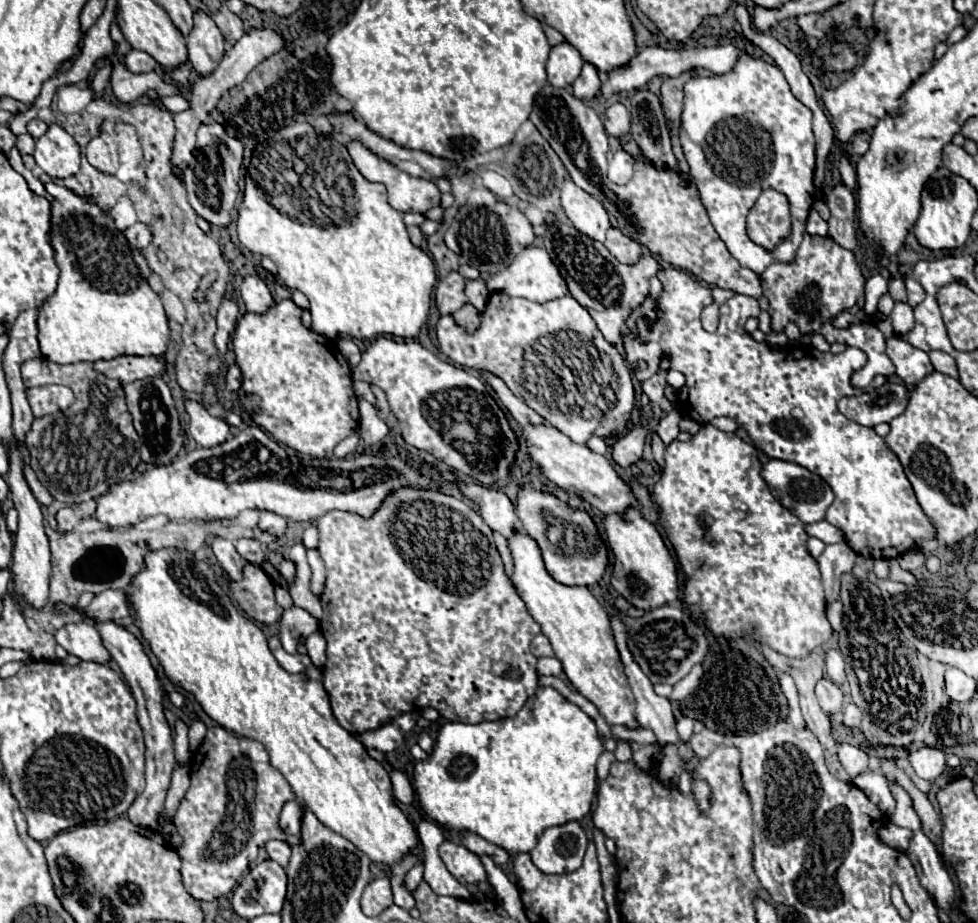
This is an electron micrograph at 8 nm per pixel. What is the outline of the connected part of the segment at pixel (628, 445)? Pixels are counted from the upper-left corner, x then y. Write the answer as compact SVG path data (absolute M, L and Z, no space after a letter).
M638 425L632 431L628 431L624 437L620 437L614 443L612 449L612 459L620 465L620 467L630 467L632 463L636 463L642 457L642 449L644 449L644 441L648 437L650 429Z

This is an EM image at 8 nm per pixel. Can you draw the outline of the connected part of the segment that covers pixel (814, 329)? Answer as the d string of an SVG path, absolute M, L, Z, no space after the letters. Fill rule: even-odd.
M804 235L794 261L782 263L774 261L762 275L762 289L770 301L768 313L772 315L772 329L784 331L788 321L796 321L802 333L818 333L820 327L834 319L840 311L854 305L864 307L864 285L860 265L854 259L854 253L842 249L830 237Z

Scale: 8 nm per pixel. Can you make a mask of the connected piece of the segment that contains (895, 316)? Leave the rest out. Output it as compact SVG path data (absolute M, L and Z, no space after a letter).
M896 303L894 311L892 311L892 325L896 333L908 333L914 325L914 315L912 315L912 307L906 303Z

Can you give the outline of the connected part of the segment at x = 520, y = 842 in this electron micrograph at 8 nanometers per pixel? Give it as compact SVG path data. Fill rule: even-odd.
M538 687L538 691L526 701L526 705L518 711L518 715L508 717L508 719L500 719L500 721L482 721L476 725L466 725L466 723L444 723L438 731L438 743L432 749L432 753L428 755L426 761L416 761L414 765L414 791L420 803L420 809L426 813L428 819L436 821L438 825L444 825L446 829L452 831L468 831L468 833L476 833L478 837L506 849L510 855L516 853L526 853L532 851L534 845L538 843L538 837L542 835L542 831L546 827L554 827L554 825L564 825L568 821L580 821L592 807L592 803L596 796L598 779L596 779L596 761L600 757L600 753L604 751L604 745L598 737L598 731L594 720L590 719L580 707L576 707L574 703L570 703L566 697L562 697L556 689L552 687Z

